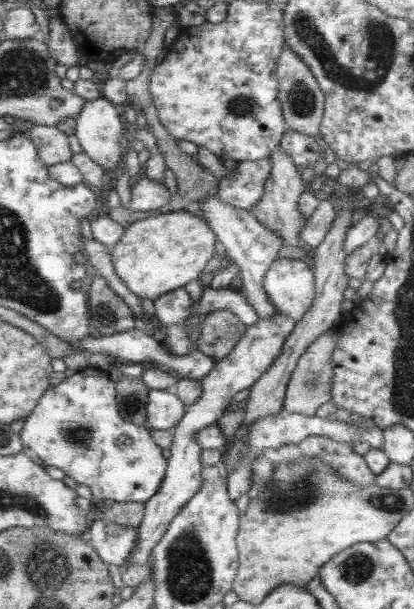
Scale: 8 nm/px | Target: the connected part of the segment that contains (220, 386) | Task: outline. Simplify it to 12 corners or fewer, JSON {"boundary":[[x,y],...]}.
{"boundary":[[278,311],[202,380],[175,428],[160,492],[145,503],[129,566],[150,565],[169,525],[204,485],[200,429],[252,388],[297,321]]}

